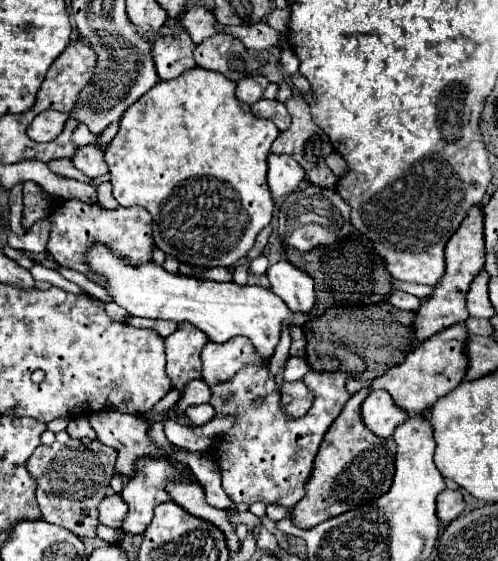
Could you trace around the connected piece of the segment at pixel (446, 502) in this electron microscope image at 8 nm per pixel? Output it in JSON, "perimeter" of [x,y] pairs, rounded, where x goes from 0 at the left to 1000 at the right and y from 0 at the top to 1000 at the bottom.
{"perimeter":[[[896,872],[892,879],[880,882],[876,900],[880,900],[880,907],[876,907],[880,911],[880,925],[888,932],[904,932],[908,925],[924,922],[932,904],[936,904],[928,879],[924,875],[904,875],[904,872]]]}

